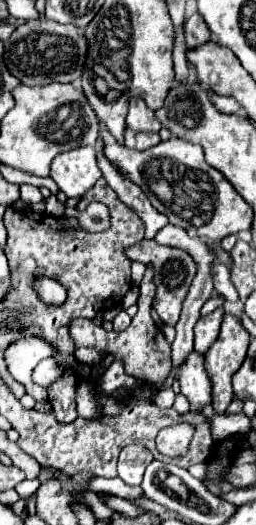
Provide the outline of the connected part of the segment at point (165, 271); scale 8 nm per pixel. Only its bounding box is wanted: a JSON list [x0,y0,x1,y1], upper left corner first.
[125,239,197,325]

